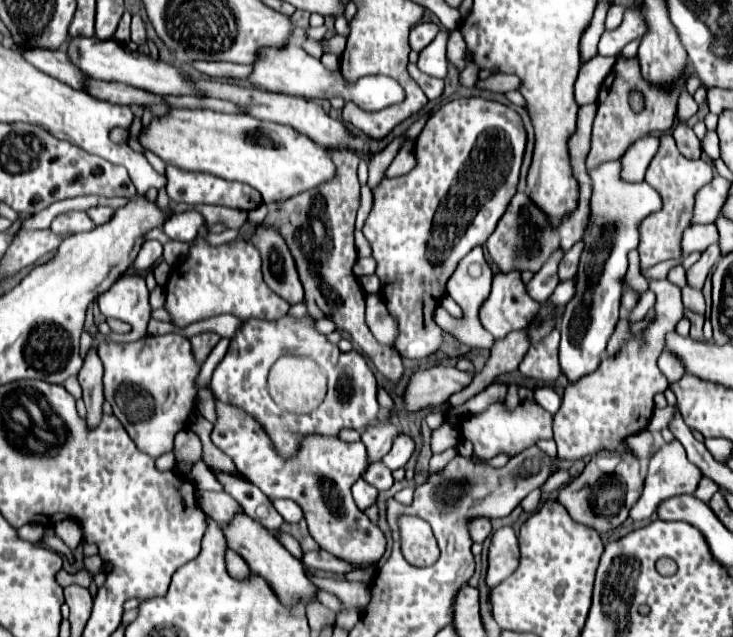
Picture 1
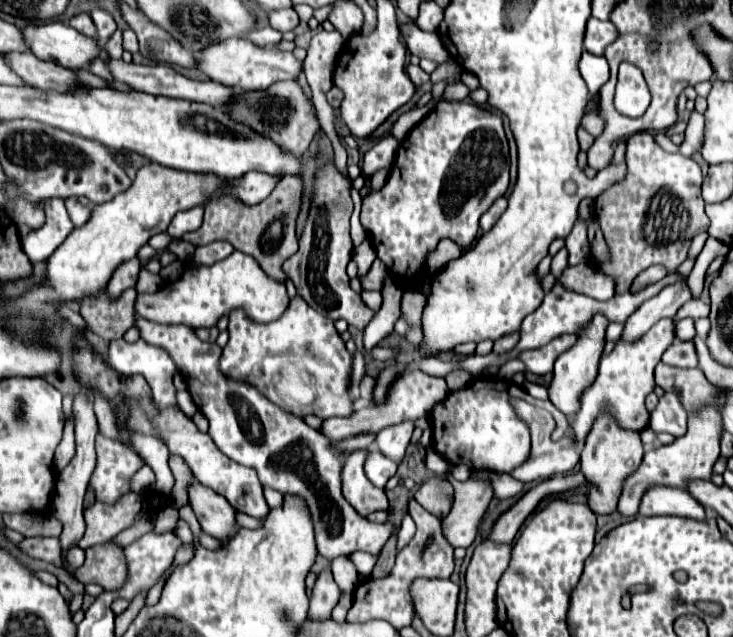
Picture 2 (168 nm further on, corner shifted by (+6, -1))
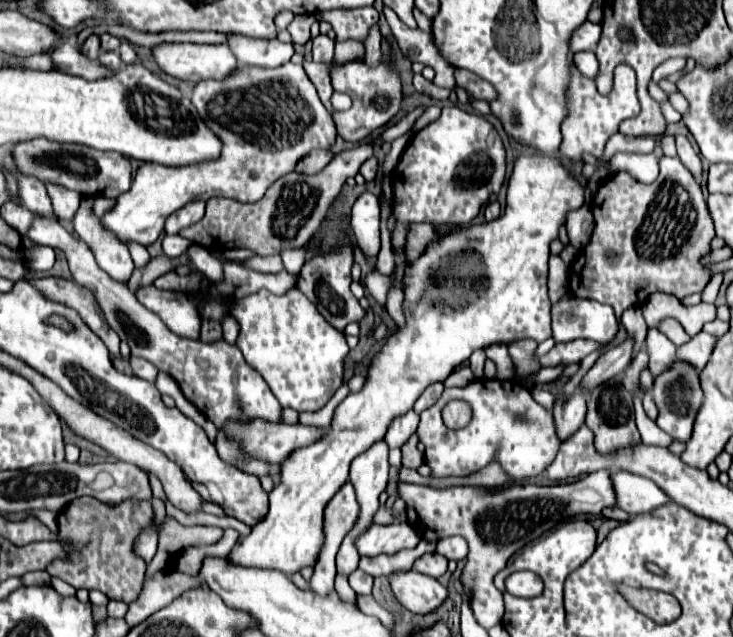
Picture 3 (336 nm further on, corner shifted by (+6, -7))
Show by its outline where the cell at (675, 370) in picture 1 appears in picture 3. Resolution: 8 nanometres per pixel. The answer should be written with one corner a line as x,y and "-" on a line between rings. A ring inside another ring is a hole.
699,332
697,336
693,336
687,344
679,346
677,356
681,360
687,360
689,364
693,364
697,370
703,370
705,364
709,362
709,354
713,352
717,338
713,334
707,332

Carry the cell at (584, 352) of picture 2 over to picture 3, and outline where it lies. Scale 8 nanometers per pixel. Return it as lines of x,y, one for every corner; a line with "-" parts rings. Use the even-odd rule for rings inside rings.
577,390
567,400
559,398
555,402
553,416
555,416
555,426
557,426
557,436
561,438
561,442
565,442
565,438
575,434
585,424
585,410
587,410
585,400
587,400
585,392

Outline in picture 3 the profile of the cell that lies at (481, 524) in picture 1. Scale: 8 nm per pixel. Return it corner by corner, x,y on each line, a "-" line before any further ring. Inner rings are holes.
451,536
437,542
437,552
447,560
463,560
467,556
467,542
461,536

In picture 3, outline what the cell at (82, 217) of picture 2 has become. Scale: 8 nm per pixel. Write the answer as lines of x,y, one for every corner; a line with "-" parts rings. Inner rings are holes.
45,186
47,194
51,198
51,206
55,210
55,214
59,216
59,220
73,220
79,202
81,202
81,194
73,192
73,190
65,190
63,186

